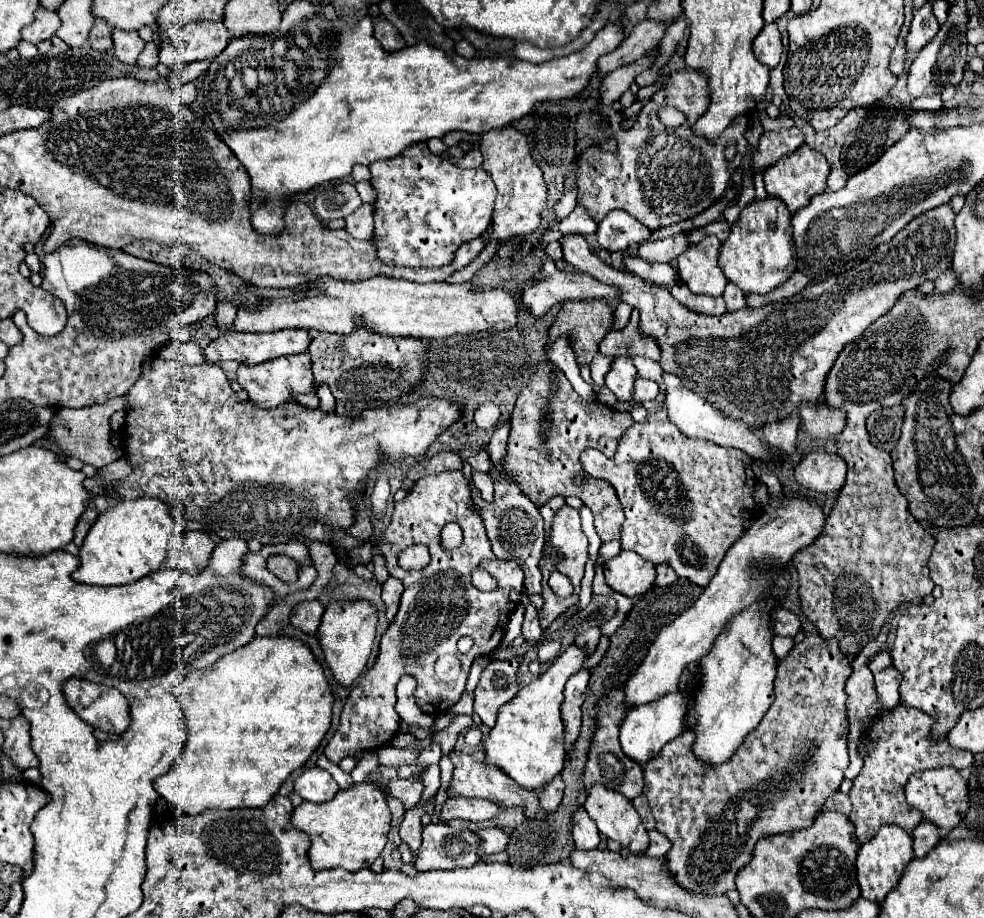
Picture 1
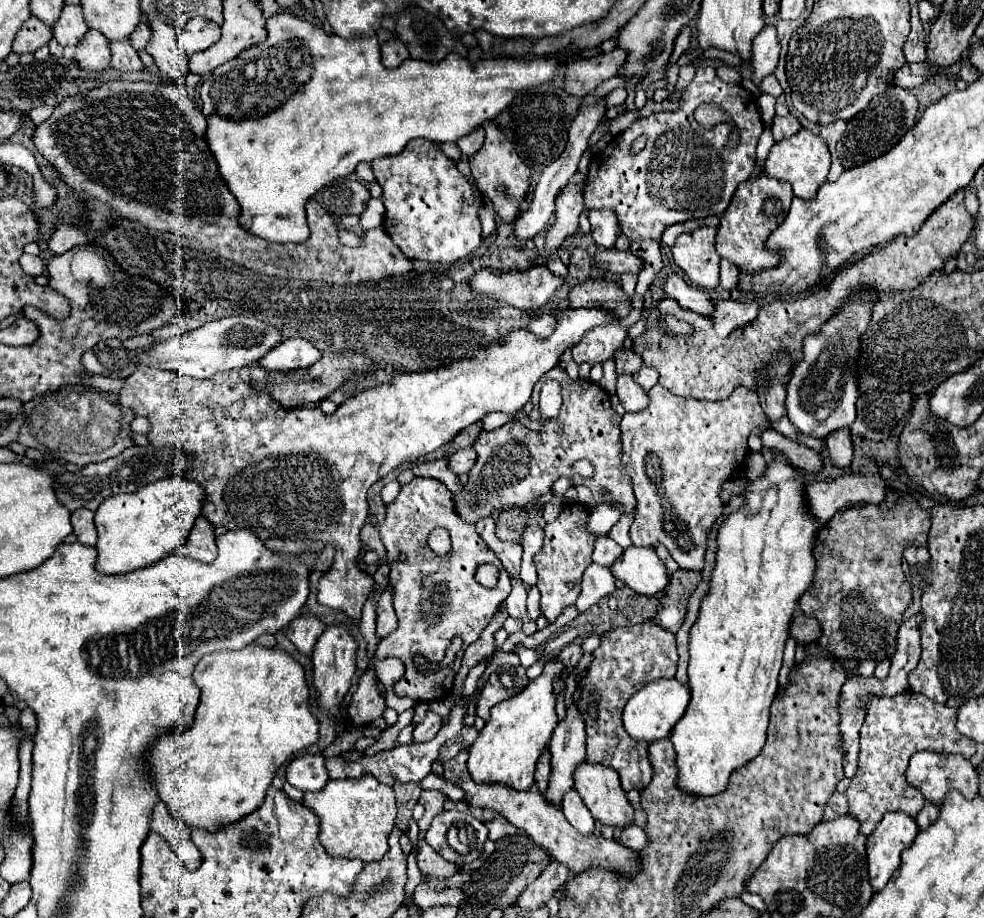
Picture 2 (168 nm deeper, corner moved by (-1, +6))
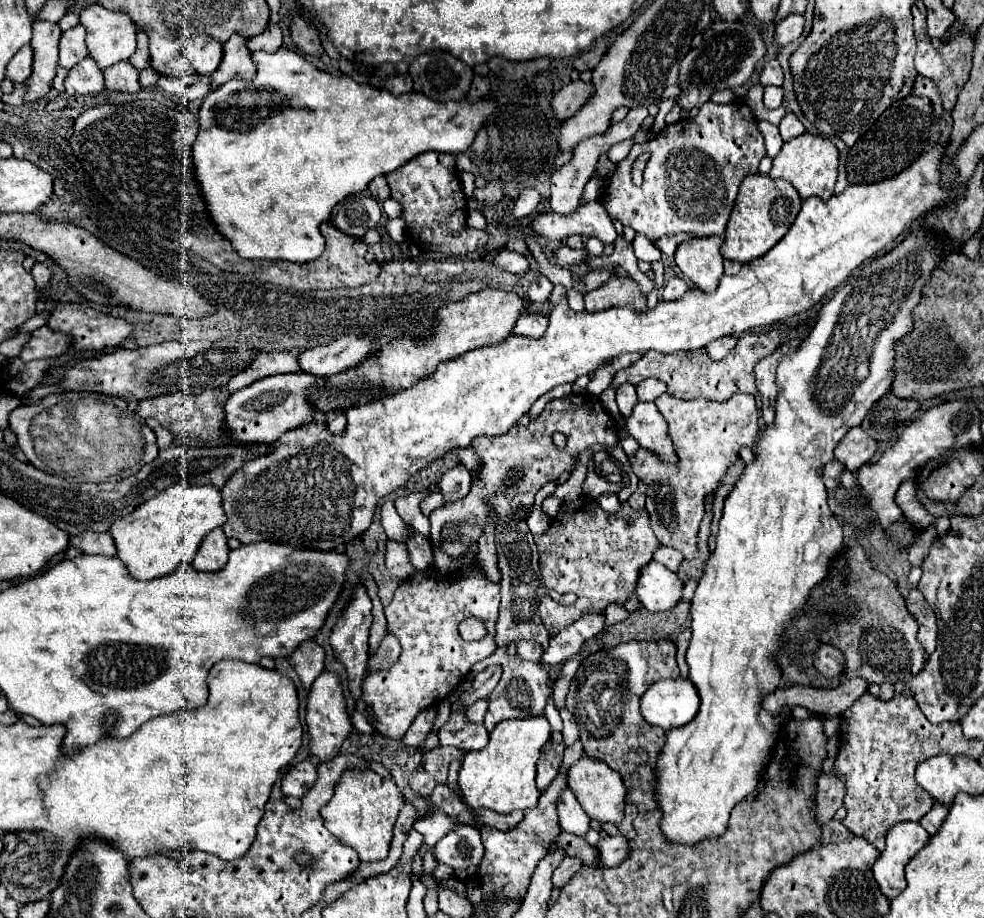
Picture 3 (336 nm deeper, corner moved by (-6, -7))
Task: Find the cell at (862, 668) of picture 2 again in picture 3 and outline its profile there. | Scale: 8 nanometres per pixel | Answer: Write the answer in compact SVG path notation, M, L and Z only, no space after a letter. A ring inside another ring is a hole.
M844 679L834 689L816 689L806 685L788 685L778 687L764 701L764 707L770 713L780 713L782 705L802 705L812 713L824 717L838 717L846 711L860 695L868 691L868 683L864 679Z

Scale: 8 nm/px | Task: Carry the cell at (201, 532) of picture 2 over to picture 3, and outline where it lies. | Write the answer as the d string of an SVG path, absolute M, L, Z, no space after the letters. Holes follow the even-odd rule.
M216 527L202 539L192 565L198 571L218 571L226 565L226 561L228 561L226 535L224 531L220 531L220 527Z

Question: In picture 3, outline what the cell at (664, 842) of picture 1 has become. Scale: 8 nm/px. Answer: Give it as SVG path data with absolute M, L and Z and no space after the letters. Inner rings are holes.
M622 835L600 839L596 847L600 851L600 861L604 867L618 867L620 859L626 859L626 853L630 851L628 839Z

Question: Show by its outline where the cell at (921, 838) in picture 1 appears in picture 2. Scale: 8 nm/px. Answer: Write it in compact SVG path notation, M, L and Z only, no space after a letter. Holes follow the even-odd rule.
M925 802L923 810L915 816L915 820L917 820L917 826L921 830L925 830L927 826L931 826L937 820L937 816L939 816L939 806L937 804L931 804L931 802Z

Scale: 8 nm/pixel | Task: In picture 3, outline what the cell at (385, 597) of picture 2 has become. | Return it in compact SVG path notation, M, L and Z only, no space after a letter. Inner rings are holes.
M388 633L384 641L380 643L378 651L370 657L370 671L380 671L380 669L390 669L400 657L400 641Z

